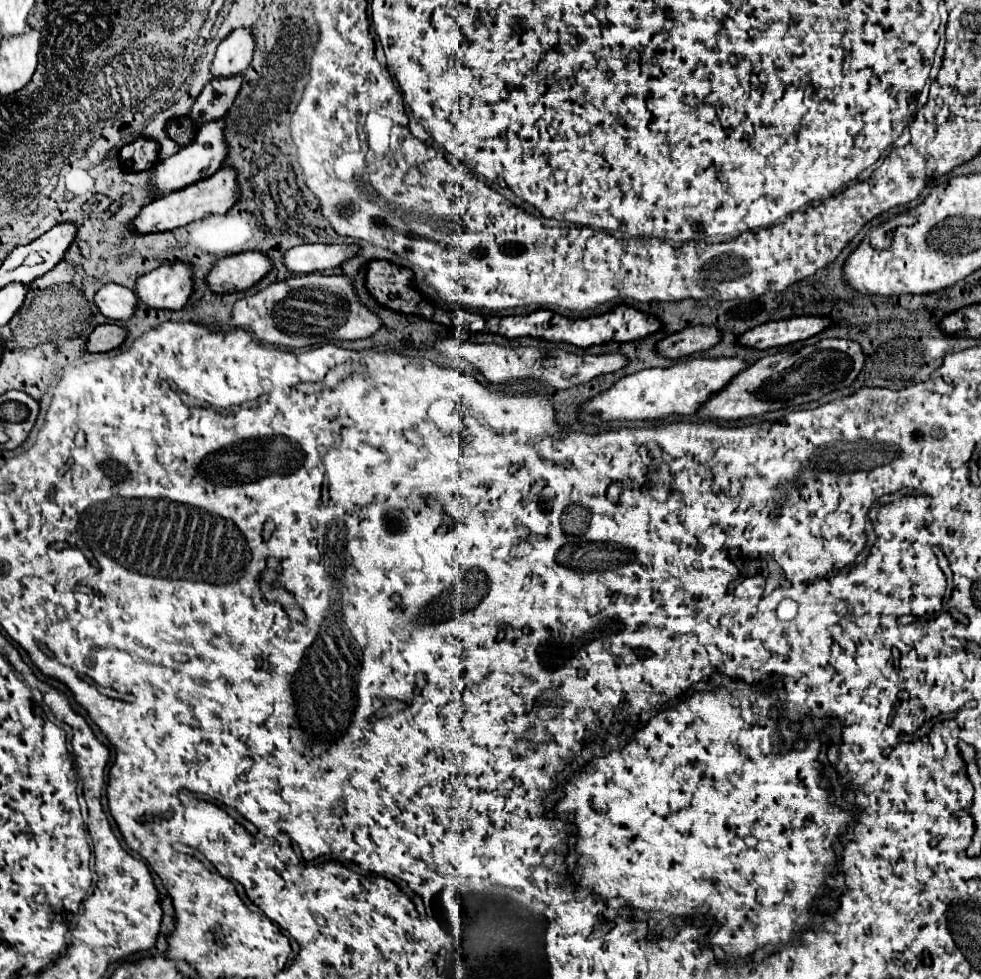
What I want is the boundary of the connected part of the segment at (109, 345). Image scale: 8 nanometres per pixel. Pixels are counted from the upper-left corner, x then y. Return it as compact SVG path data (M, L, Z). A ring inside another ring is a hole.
M101 324L97 326L85 344L87 352L109 352L113 348L117 348L127 336L127 330L115 326L115 324Z

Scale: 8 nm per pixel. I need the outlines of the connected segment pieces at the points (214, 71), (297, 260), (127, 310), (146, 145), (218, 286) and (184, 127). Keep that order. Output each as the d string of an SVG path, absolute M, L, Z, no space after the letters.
M235 30L231 32L215 52L215 58L211 62L211 78L231 78L241 74L253 56L255 40L251 32L247 30Z
M303 244L283 252L283 264L289 272L313 274L339 266L357 250L357 244Z
M105 284L95 294L95 306L105 318L111 320L127 320L133 316L137 298L133 290L119 286L119 284Z
M137 138L135 142L127 144L119 152L121 168L127 172L141 172L149 170L159 156L159 146L147 138Z
M241 252L225 256L213 264L205 282L211 292L239 292L251 288L271 270L269 260L261 252Z
M181 116L181 118L169 120L165 132L179 146L187 146L187 144L191 144L195 140L195 136L199 132L199 124L195 124L195 120L189 118L189 116Z

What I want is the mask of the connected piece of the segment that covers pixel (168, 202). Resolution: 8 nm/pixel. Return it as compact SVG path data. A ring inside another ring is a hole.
M221 168L217 170L211 178L199 180L179 192L171 192L167 196L155 198L153 202L149 202L147 206L141 208L141 212L131 220L131 232L137 234L153 234L153 232L167 232L167 230L175 230L179 226L185 226L193 220L203 218L205 214L225 214L239 198L239 188L235 184L235 172L231 168Z

